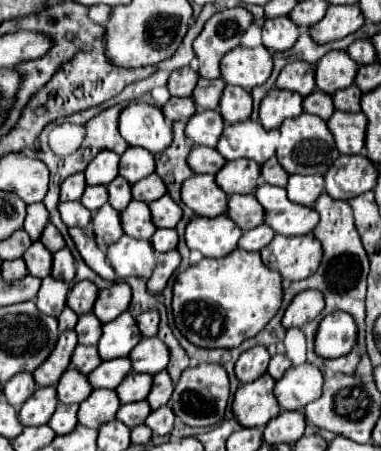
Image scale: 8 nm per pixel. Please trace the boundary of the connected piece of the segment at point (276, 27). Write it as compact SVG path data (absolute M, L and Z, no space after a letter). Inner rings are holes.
M288 16L266 20L262 26L262 44L270 52L290 50L296 40L298 40L298 26Z

